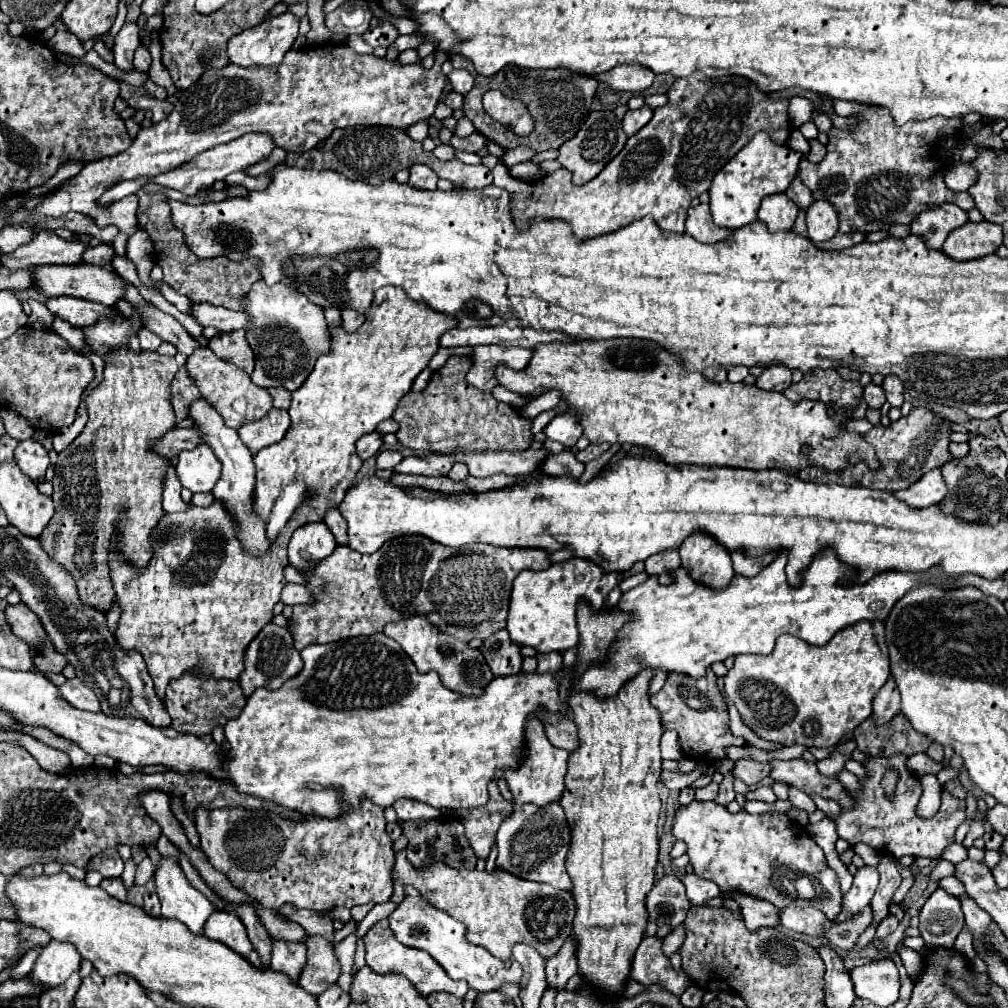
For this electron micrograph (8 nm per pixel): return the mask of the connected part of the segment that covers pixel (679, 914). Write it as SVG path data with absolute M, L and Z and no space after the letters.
M666 875L648 893L646 907L650 921L656 921L658 925L668 923L672 927L678 927L680 923L684 923L686 913L692 905L686 899L682 881L676 875Z

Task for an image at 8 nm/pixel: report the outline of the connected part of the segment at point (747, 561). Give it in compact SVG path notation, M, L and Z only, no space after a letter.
M732 553L732 563L734 563L734 571L738 575L744 575L744 577L754 577L758 575L764 567L768 567L768 563L772 563L776 557L776 553L766 553L762 555L760 559L752 559L752 557L744 557L740 553Z

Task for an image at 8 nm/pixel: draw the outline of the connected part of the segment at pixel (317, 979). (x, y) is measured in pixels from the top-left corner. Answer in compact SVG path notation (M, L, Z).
M308 937L308 963L300 977L300 987L312 995L320 995L330 985L334 985L340 977L340 963L332 951L332 945L328 945L322 937Z

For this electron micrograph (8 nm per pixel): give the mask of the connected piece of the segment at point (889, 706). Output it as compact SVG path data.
M892 677L886 681L886 685L874 697L872 709L874 709L872 715L874 715L874 719L878 719L878 723L888 723L900 711L900 695L898 695L898 687Z

